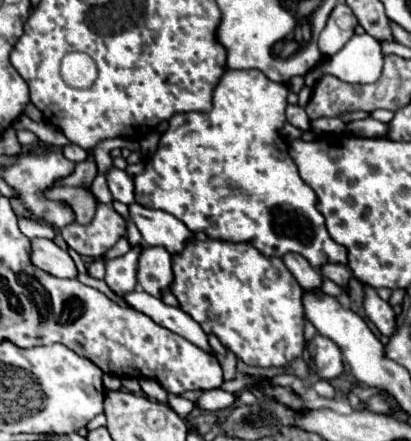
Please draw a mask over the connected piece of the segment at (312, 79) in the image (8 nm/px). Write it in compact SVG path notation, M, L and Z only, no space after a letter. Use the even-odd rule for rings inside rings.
M368 34L352 36L340 52L324 58L312 72L306 74L305 85L314 88L324 74L332 74L350 84L374 84L382 76L382 68L384 54L380 42Z

